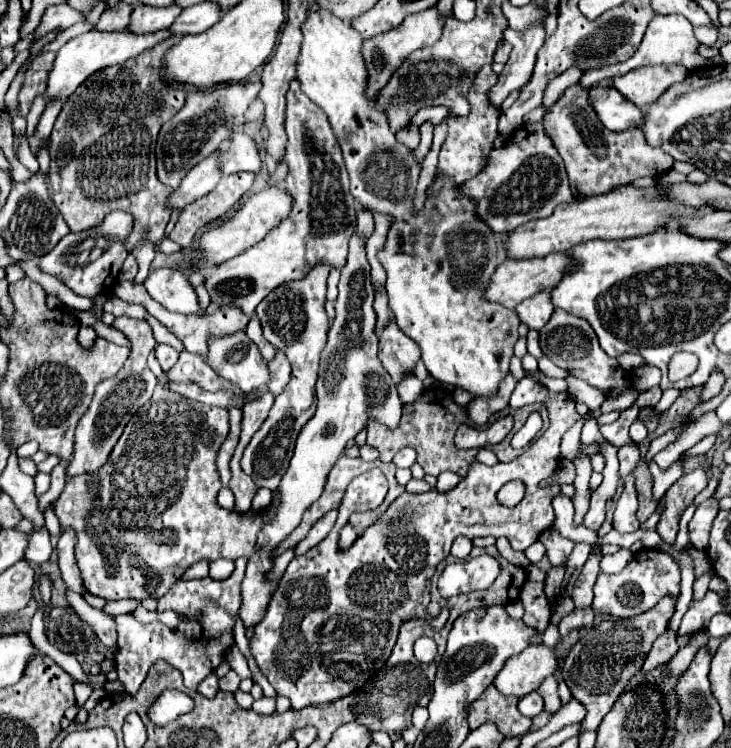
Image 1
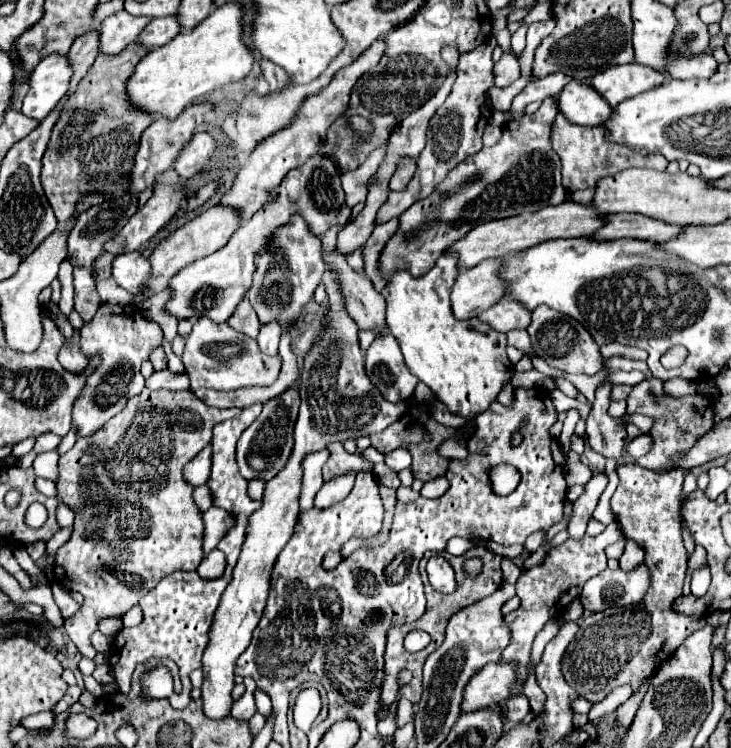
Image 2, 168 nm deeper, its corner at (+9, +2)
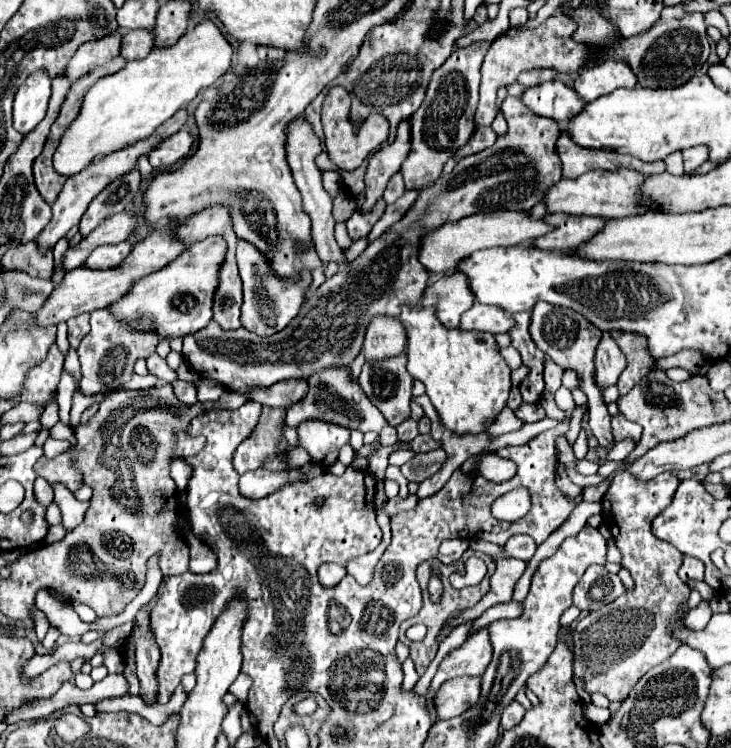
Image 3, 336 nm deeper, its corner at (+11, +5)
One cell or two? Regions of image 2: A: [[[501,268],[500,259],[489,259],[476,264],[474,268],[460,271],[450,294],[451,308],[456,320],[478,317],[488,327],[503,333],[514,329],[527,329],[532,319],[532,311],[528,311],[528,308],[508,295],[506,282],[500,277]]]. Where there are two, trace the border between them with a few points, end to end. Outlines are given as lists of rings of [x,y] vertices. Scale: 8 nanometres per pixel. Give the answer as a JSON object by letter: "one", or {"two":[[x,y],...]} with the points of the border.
{"A":{"two":[[508,296],[499,299],[482,311],[478,317]]}}

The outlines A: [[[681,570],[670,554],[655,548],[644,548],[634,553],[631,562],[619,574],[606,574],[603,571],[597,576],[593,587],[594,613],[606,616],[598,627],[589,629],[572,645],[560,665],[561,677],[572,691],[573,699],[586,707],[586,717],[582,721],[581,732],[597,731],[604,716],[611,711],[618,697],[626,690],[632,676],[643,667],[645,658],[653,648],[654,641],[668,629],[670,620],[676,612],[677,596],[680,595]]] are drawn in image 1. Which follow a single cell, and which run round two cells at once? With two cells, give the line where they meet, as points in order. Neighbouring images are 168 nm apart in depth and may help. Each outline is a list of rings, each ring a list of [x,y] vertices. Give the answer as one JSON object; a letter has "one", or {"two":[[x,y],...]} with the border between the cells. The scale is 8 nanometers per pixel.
{"A":{"two":[[676,597],[666,594],[649,609],[629,617],[606,617]]}}

